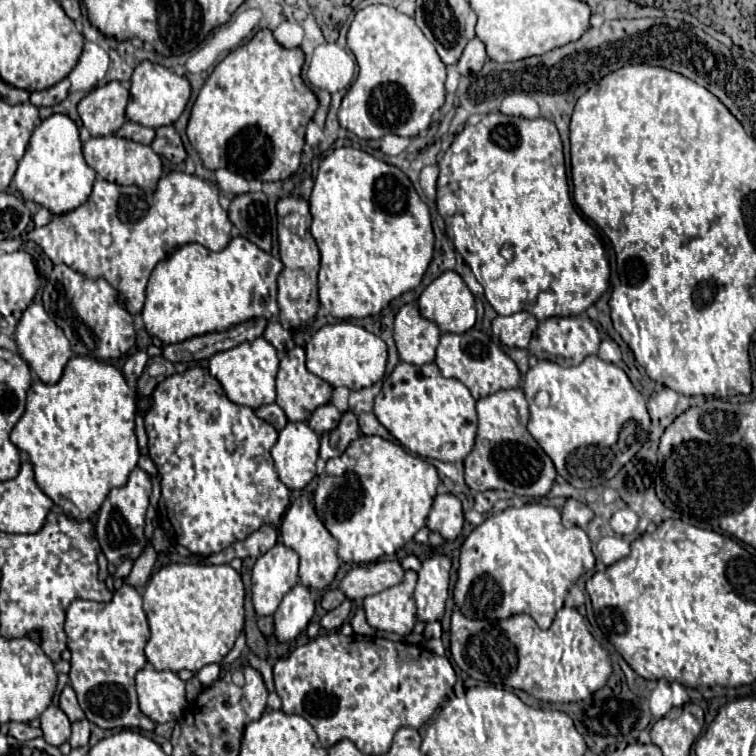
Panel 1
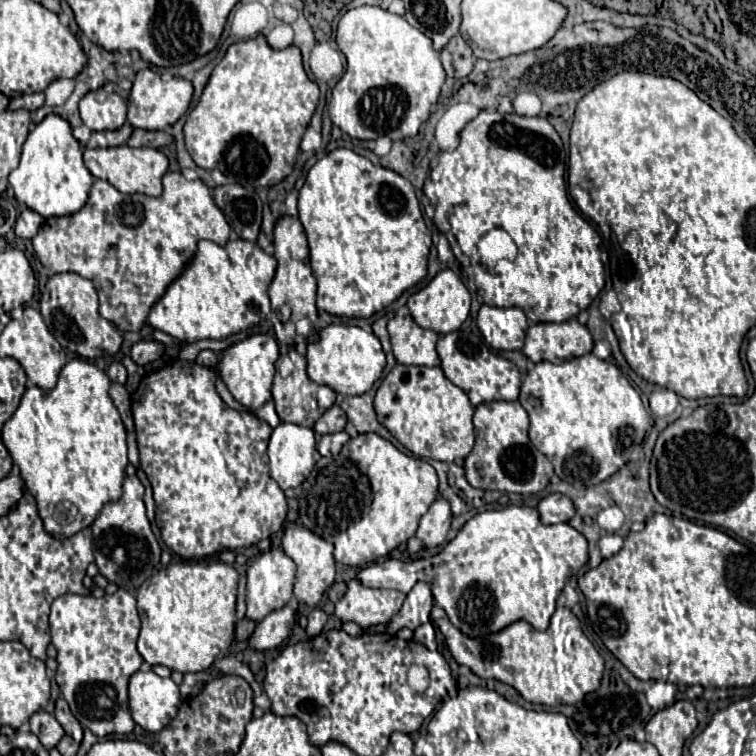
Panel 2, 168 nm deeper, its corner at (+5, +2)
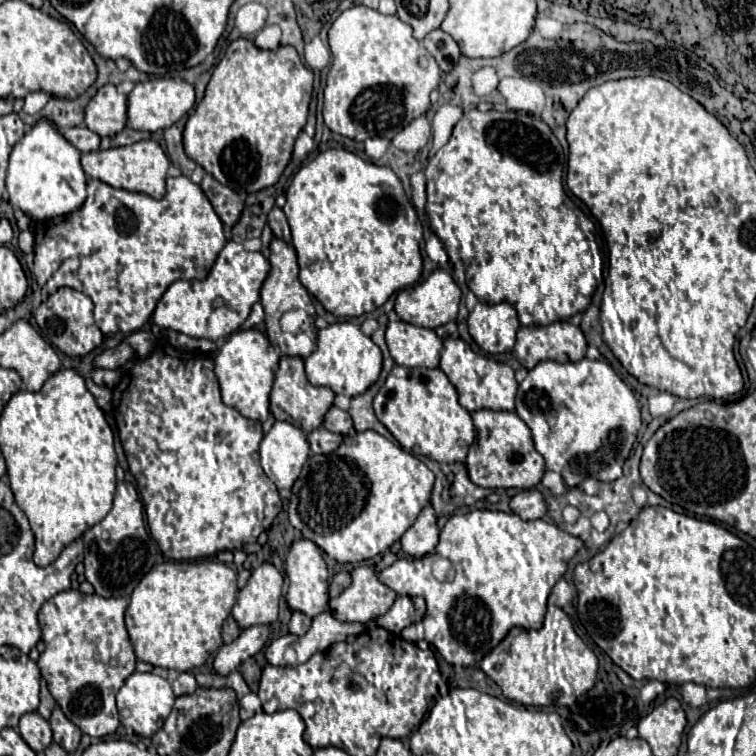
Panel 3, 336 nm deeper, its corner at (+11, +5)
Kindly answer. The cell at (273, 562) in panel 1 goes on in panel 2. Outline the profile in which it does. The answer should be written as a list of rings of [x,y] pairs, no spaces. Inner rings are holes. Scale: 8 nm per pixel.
[[[270,548],[262,552],[248,568],[248,584],[246,584],[246,618],[260,622],[266,614],[280,610],[292,600],[292,586],[296,580],[296,566],[280,548]]]

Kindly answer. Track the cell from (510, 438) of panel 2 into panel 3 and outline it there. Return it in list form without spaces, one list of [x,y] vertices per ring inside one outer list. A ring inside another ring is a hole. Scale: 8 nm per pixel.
[[[480,409],[472,413],[476,439],[466,457],[466,469],[478,487],[488,489],[532,489],[540,483],[546,467],[540,453],[534,449],[528,425],[516,415],[516,411],[492,411]]]

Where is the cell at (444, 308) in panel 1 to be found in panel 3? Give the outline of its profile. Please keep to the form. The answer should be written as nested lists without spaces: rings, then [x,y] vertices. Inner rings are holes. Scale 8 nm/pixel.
[[[436,269],[434,273],[430,273],[430,277],[424,283],[418,283],[414,287],[406,287],[398,293],[396,297],[396,305],[394,311],[398,313],[398,317],[410,325],[418,325],[418,327],[428,327],[428,329],[436,329],[440,325],[446,325],[448,321],[454,321],[458,315],[458,305],[460,305],[460,297],[462,291],[460,287],[454,283],[452,275],[446,273],[444,269]]]

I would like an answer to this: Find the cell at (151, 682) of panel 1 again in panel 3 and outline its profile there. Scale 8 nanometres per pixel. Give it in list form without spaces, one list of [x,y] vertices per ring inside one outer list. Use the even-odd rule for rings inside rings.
[[[132,673],[122,689],[118,691],[116,695],[116,701],[118,701],[118,713],[120,713],[120,723],[124,727],[132,727],[138,735],[144,735],[144,737],[152,737],[166,721],[166,717],[170,715],[172,707],[174,707],[174,701],[176,701],[176,695],[170,687],[170,683],[154,673]]]

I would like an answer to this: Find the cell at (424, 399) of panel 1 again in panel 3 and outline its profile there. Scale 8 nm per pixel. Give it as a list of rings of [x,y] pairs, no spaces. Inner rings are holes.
[[[394,365],[384,385],[374,397],[374,411],[380,423],[410,453],[430,457],[438,463],[464,461],[474,441],[470,413],[458,403],[456,389],[440,369]]]

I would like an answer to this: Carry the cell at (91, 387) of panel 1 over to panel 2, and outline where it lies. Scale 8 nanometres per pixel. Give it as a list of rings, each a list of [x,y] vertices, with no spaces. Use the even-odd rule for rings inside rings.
[[[74,358],[62,368],[56,388],[42,390],[38,386],[30,386],[24,392],[18,410],[2,428],[4,446],[8,448],[14,464],[20,468],[26,490],[36,500],[46,532],[54,538],[68,538],[92,526],[102,506],[116,502],[122,496],[122,480],[128,466],[126,430],[116,406],[108,396],[108,388],[110,380],[106,378],[106,372],[90,362]]]

